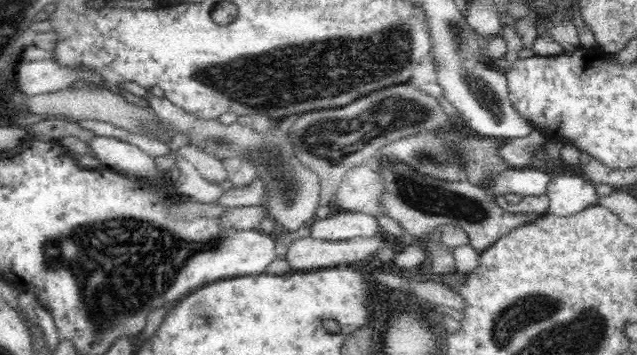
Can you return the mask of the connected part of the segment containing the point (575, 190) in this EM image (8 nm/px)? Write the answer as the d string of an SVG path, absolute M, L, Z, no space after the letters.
M575 169L553 173L549 171L550 180L547 187L549 208L546 213L555 216L578 214L588 206L596 205L595 183L585 178Z

